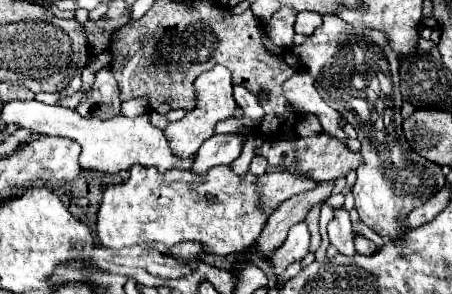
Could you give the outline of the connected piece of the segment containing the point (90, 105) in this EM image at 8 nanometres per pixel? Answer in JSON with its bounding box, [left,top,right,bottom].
[76,66,120,118]

